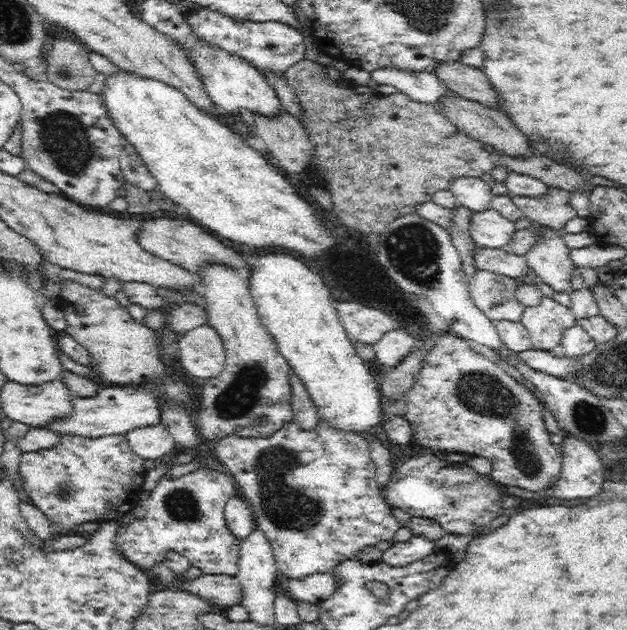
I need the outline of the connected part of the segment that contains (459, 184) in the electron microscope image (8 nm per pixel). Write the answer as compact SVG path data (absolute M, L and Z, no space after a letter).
M482 176L456 178L449 189L455 195L457 206L469 208L474 213L489 209L494 195L493 184Z

